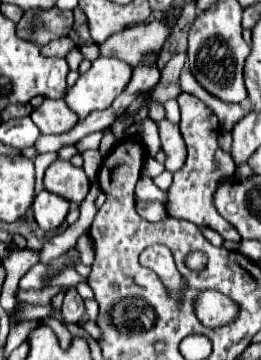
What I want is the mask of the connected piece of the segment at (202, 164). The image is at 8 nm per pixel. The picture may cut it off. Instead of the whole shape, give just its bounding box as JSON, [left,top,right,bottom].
[165,93,241,241]

